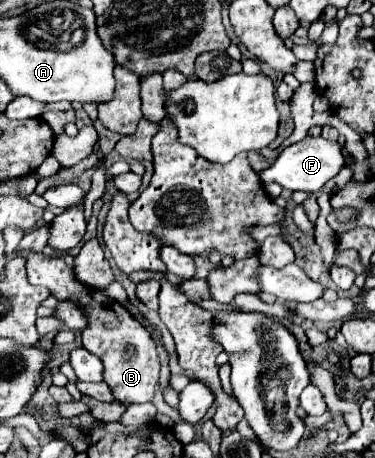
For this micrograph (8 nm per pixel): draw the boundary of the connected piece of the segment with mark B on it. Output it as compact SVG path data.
M21 253L21 257L25 257L27 261L27 278L31 284L43 285L57 299L63 299L63 301L69 299L71 303L77 303L85 311L89 325L81 333L83 347L103 361L105 383L111 387L115 401L123 405L151 401L159 385L161 365L159 365L157 347L149 337L149 333L145 331L145 327L121 303L105 297L97 289L91 289L79 283L75 279L73 269L67 267L63 259L55 255L43 255L43 253Z

